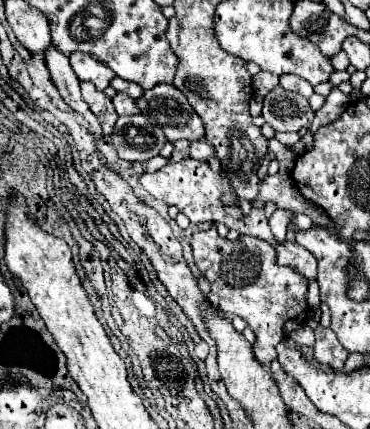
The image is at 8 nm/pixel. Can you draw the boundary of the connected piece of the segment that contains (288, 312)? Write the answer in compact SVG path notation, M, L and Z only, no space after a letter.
M211 228L207 232L195 232L191 248L199 272L209 280L211 292L219 298L221 312L227 318L241 316L247 322L257 336L253 344L255 358L267 366L277 358L275 346L309 318L307 278L293 268L279 266L275 260L275 248L261 238L241 236L237 242L229 242Z

